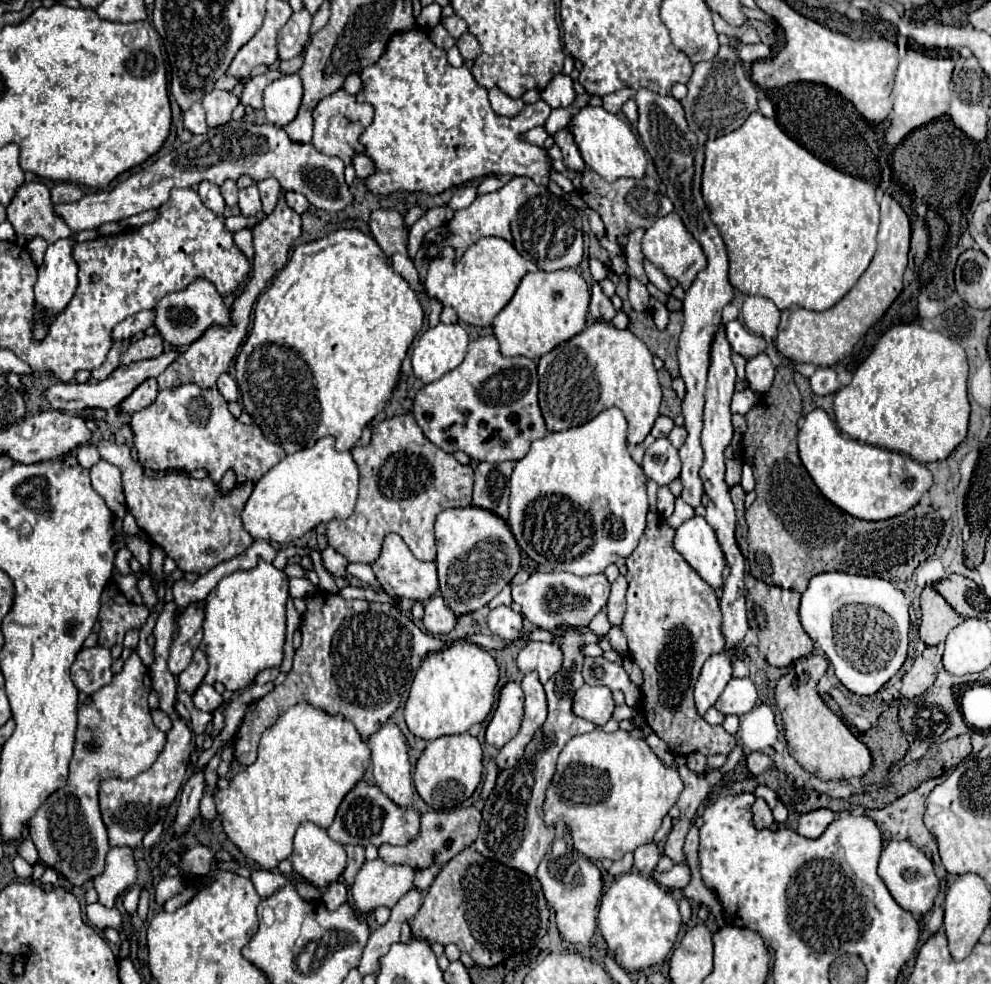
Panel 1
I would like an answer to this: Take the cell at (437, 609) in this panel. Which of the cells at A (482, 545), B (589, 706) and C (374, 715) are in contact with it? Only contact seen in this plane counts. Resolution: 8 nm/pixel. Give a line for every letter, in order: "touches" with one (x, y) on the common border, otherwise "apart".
A: touches (447, 606)
B: apart
C: touches (431, 633)

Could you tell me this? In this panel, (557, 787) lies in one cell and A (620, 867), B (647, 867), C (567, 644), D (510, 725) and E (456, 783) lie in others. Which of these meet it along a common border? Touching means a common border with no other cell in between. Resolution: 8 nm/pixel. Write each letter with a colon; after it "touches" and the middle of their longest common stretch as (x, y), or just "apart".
A: touches (622, 856)
B: touches (643, 843)
C: touches (553, 777)
D: apart
E: apart

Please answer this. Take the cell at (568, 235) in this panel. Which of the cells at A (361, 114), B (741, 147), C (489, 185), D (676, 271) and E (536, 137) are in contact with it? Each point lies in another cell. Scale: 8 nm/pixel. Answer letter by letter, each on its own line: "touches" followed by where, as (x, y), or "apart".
A: apart
B: apart
C: touches (494, 190)
D: apart
E: apart

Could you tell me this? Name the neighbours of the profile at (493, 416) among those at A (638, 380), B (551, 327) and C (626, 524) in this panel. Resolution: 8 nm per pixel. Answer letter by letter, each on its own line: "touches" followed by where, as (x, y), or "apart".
A: touches (538, 398)
B: touches (510, 356)
C: touches (530, 446)

